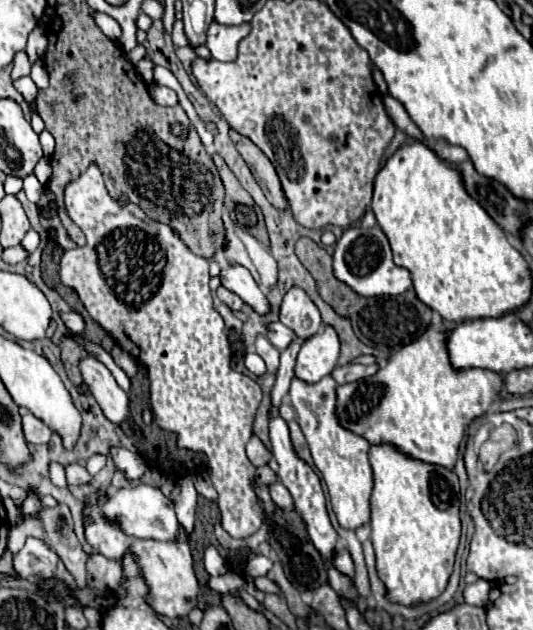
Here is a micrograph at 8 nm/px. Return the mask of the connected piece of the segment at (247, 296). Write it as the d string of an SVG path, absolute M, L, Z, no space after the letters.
M238 263L228 265L226 269L220 271L220 281L230 291L238 293L242 297L242 301L248 303L250 307L254 307L254 311L258 311L260 315L266 315L270 311L270 305L268 305L264 293L260 291L260 287L256 285L256 281L252 279L252 275L246 267L242 267Z

